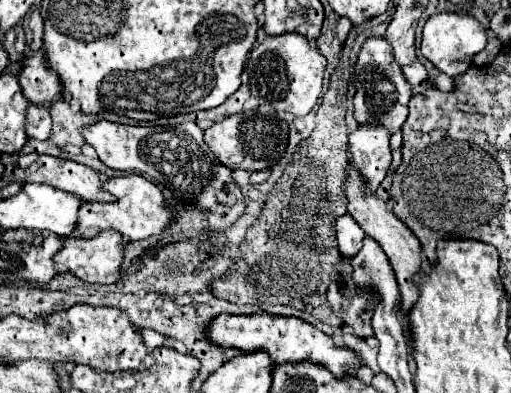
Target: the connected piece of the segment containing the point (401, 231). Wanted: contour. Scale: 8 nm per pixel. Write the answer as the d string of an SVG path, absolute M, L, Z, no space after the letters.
M348 168L348 178L346 178L346 196L348 196L348 214L360 224L360 228L366 232L366 236L374 238L382 250L386 252L386 256L390 258L390 264L396 272L398 284L400 284L400 294L402 294L402 322L404 322L404 334L406 338L412 342L412 332L410 332L410 324L408 324L408 312L412 310L412 306L416 304L418 296L420 296L420 288L414 282L414 276L422 272L422 248L418 238L392 214L390 206L386 202L382 202L376 196L364 196L364 182L360 178L360 174L352 168Z

